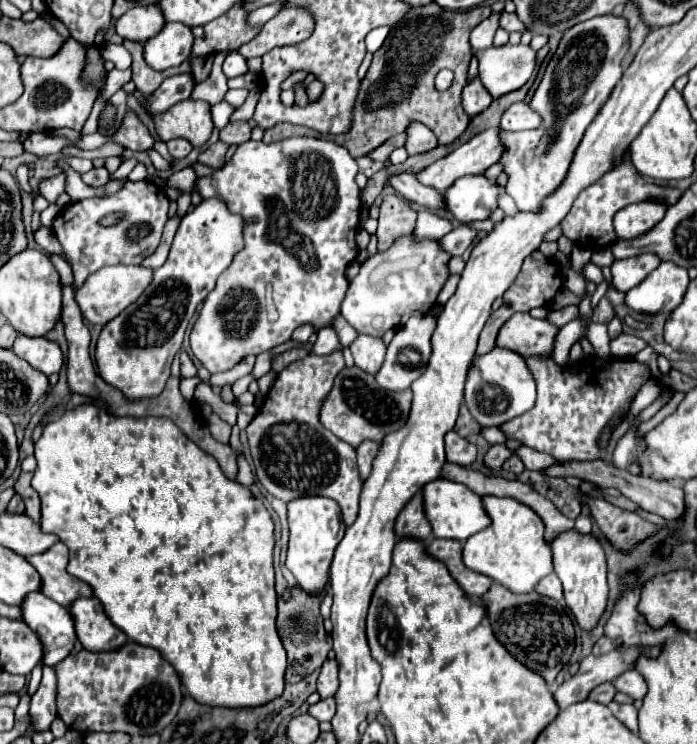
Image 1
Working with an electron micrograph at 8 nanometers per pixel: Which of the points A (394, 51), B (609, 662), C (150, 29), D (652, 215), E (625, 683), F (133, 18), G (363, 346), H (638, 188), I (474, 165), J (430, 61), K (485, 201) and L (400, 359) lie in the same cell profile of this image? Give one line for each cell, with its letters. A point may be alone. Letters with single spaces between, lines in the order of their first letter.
A J
B
C F
D
E
G
H
I
K
L

